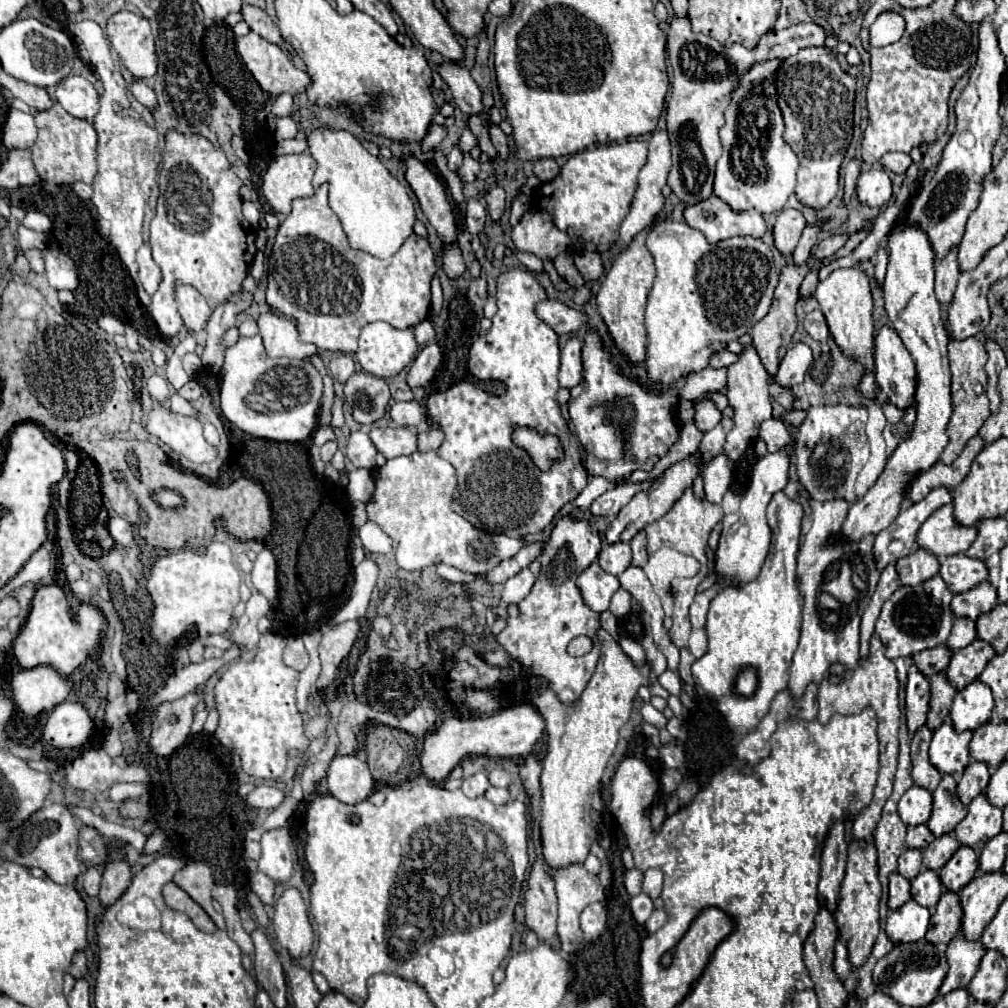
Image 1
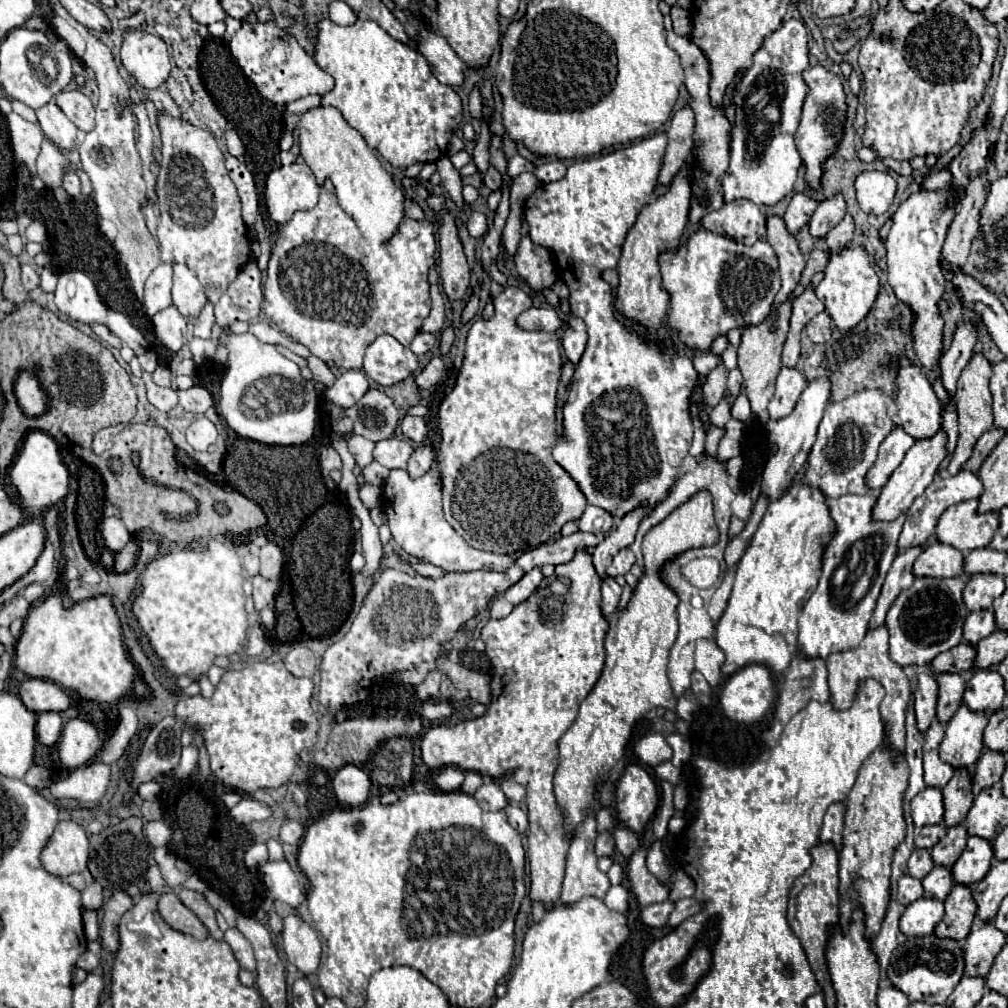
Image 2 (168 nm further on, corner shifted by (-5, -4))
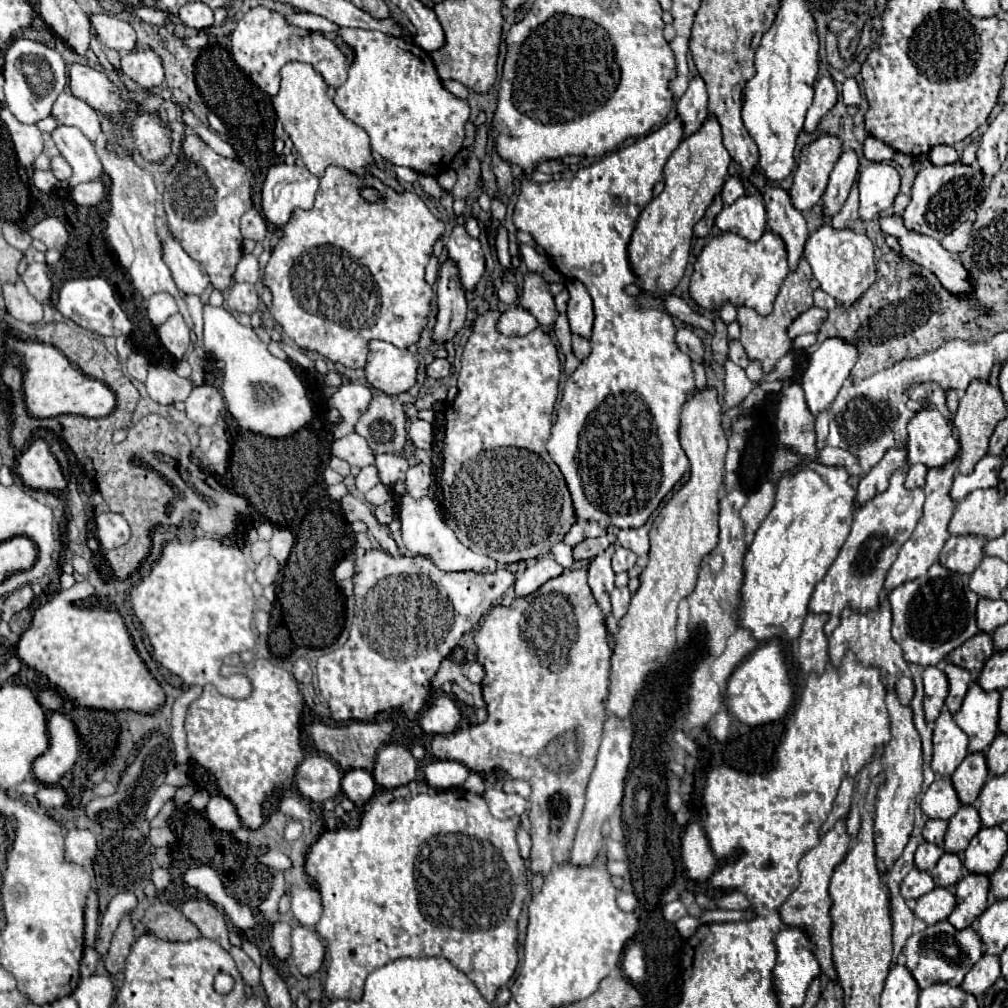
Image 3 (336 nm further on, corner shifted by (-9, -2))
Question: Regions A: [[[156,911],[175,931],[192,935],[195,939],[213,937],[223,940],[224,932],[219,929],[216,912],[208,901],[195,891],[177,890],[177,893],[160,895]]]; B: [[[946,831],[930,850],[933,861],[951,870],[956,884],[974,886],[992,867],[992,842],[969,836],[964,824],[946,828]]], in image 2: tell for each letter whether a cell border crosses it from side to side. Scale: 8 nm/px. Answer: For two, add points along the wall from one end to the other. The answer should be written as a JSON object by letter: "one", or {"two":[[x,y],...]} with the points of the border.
{"A":{"two":[[177,893],[177,897],[198,918],[209,935]]},"B":{"two":[[969,836],[964,849],[954,861],[951,869]]}}

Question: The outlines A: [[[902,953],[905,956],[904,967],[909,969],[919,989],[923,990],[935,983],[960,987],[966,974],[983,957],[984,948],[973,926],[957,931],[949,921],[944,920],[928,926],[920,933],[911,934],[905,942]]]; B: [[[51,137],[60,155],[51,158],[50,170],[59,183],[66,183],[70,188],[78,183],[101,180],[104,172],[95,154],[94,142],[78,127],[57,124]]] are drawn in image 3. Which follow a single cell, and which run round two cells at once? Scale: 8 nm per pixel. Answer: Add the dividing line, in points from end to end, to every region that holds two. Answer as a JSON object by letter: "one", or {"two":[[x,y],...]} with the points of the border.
{"A":"one","B":{"two":[[60,155],[71,168],[71,175],[66,183]]}}

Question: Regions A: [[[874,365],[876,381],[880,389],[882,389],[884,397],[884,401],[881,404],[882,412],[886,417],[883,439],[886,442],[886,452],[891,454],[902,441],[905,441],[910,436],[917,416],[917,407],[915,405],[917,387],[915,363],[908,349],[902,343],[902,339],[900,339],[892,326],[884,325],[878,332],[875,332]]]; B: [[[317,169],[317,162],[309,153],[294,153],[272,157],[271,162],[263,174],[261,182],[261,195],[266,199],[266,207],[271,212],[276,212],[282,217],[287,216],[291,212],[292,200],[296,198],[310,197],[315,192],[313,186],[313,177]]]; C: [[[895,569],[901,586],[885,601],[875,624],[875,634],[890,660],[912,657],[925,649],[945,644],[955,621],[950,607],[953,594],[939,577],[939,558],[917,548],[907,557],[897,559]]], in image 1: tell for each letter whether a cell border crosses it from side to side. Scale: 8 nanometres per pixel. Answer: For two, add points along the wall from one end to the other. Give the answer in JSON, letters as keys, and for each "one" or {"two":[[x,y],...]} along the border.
{"A":{"two":[[884,399],[889,399],[900,408],[904,408],[912,403],[914,404]]},"B":"one","C":{"two":[[938,574],[936,573],[917,585],[901,586]]}}

